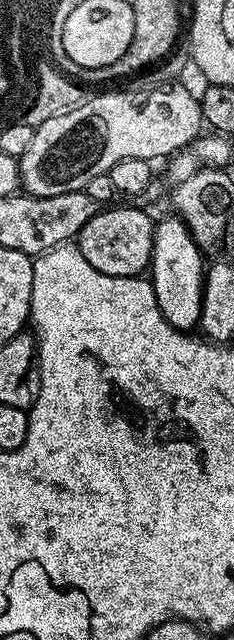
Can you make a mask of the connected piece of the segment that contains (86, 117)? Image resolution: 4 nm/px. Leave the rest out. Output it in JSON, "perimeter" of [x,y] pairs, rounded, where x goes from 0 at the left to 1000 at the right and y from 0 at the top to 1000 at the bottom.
{"perimeter":[[[701,133],[615,147],[543,139],[406,148],[380,153],[368,164],[214,183],[205,189],[145,200],[145,220],[128,220],[128,233],[77,244],[85,292],[115,303],[145,308],[248,308],[248,302],[363,297],[393,278],[453,273],[474,261],[504,258],[504,252],[538,245],[607,245],[637,252],[671,252],[697,242],[697,248],[731,245],[859,209],[855,156],[816,150],[774,133]]]}

